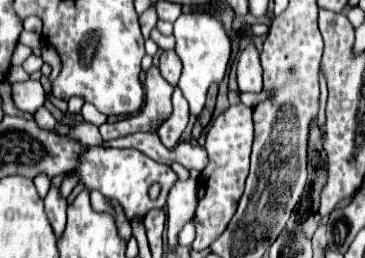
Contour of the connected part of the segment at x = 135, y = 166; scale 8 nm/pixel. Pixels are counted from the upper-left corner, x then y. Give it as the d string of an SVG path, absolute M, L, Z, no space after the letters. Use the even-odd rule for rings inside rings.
M46 107L38 109L38 113L34 113L36 123L42 129L56 129L62 135L72 135L74 139L78 139L80 143L84 143L88 147L88 151L80 157L80 173L82 173L82 183L86 185L86 189L98 189L104 197L112 197L118 199L120 205L124 207L124 213L128 219L132 219L134 215L146 215L150 209L154 207L164 207L166 205L166 197L170 187L174 185L174 181L178 179L176 173L162 163L156 163L154 159L146 157L144 153L138 153L138 149L108 149L102 147L102 137L98 133L96 125L90 125L86 121L74 125L74 127L62 127ZM158 183L162 187L158 199L150 199L148 197L148 189Z

